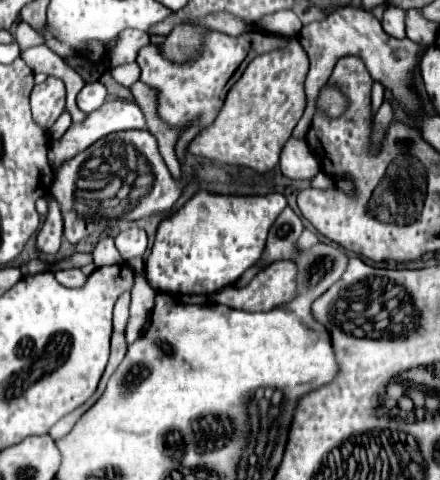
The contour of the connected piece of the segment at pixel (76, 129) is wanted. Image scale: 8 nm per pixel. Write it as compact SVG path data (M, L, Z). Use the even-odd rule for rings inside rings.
M108 100L94 114L88 114L88 118L82 124L72 124L70 130L60 140L50 144L50 164L54 164L58 168L66 158L72 158L74 154L80 154L82 150L92 146L96 140L100 140L100 138L104 138L104 136L108 136L112 132L144 130L144 128L146 128L146 118L144 118L142 110L134 102L128 102L128 100Z

